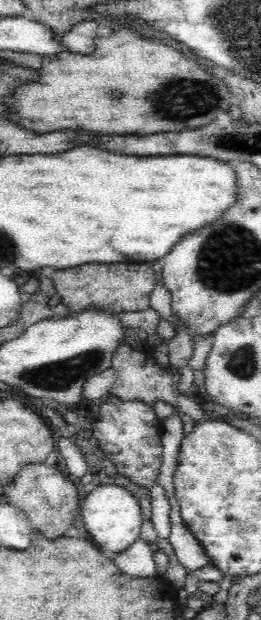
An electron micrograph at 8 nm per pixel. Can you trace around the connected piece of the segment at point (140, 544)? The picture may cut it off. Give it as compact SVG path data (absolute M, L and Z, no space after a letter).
M139 538L127 550L117 553L113 562L124 574L142 579L157 574L153 553L147 542Z

